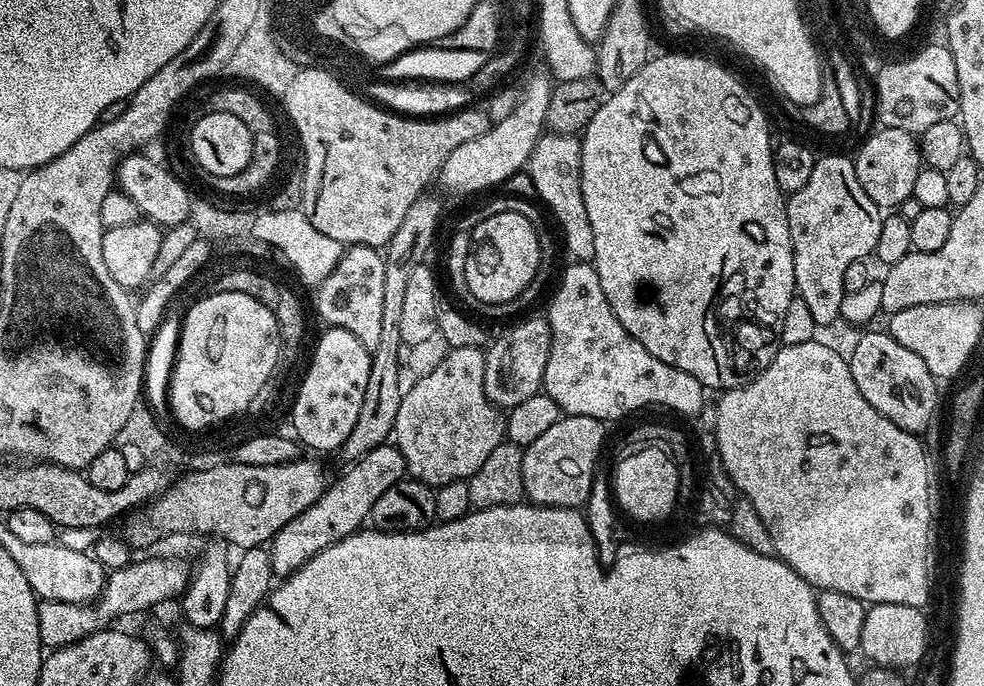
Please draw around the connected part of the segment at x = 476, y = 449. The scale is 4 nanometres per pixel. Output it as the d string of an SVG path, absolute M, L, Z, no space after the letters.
M483 347L451 349L401 398L397 420L393 424L396 449L406 462L407 475L413 480L420 480L433 490L441 488L446 482L467 480L475 474L478 466L482 466L482 462L486 462L494 446L505 443L508 430L505 413L497 404L490 402L490 398L486 398L484 354Z

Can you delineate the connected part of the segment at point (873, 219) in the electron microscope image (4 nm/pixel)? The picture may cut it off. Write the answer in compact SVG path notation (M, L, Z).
M823 156L817 159L813 172L810 174L806 186L802 190L791 193L787 197L788 225L792 239L792 253L794 254L794 278L796 279L796 296L810 310L814 322L818 326L832 324L841 319L842 298L845 290L843 279L847 267L852 262L867 261L875 253L878 246L878 234L882 230L884 216L882 210L874 202L870 202L870 194L862 190L862 182L858 182L856 165L853 157Z

